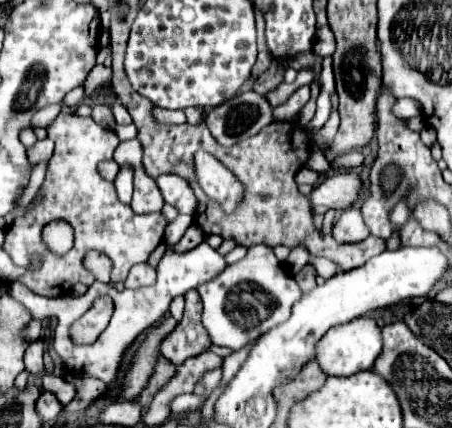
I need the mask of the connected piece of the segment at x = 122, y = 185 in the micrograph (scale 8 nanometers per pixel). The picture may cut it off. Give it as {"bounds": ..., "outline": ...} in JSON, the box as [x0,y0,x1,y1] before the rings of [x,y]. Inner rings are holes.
{"bounds":[115,167,133,205],"outline":[[[121,167],[115,179],[115,189],[117,189],[117,197],[121,199],[121,203],[129,205],[131,195],[133,195],[133,171],[129,167]]]}

